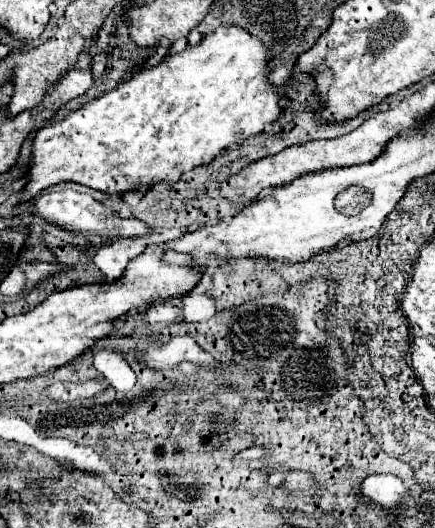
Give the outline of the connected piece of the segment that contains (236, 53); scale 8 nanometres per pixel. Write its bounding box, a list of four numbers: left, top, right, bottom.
[22,25,286,201]

